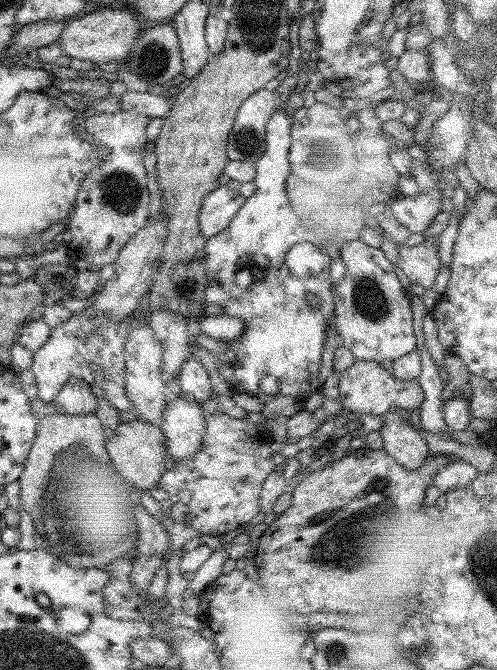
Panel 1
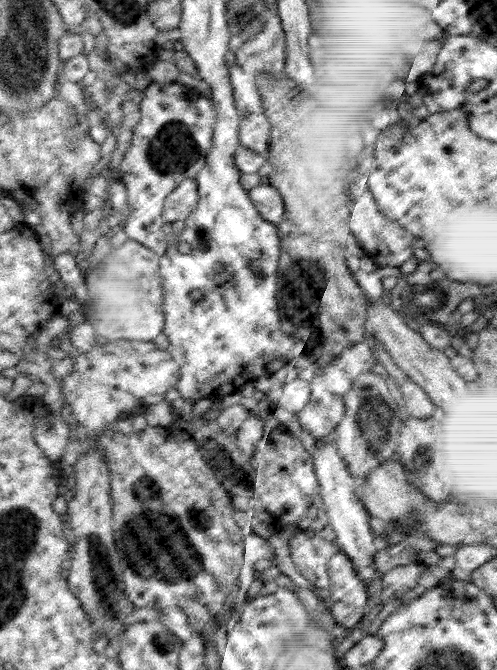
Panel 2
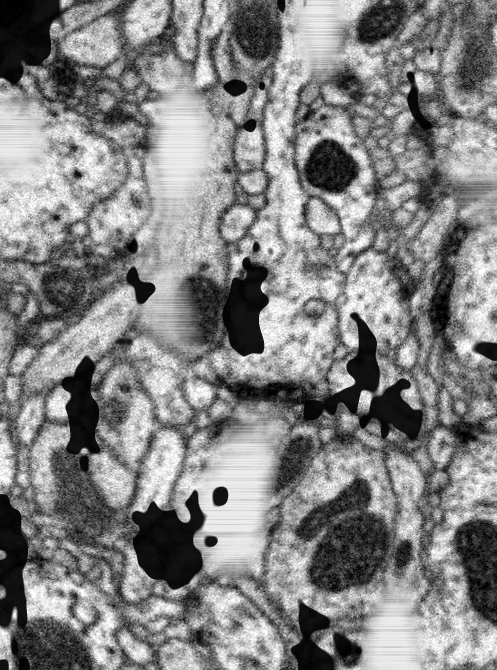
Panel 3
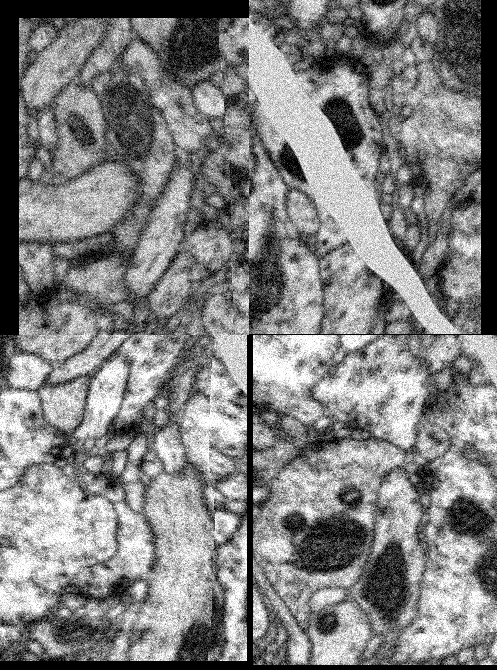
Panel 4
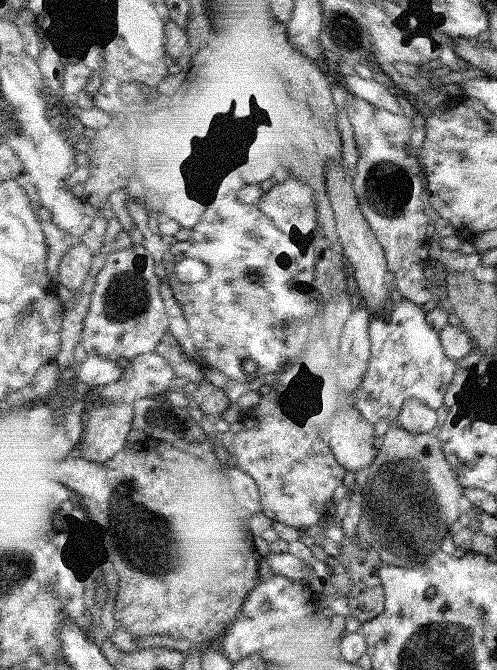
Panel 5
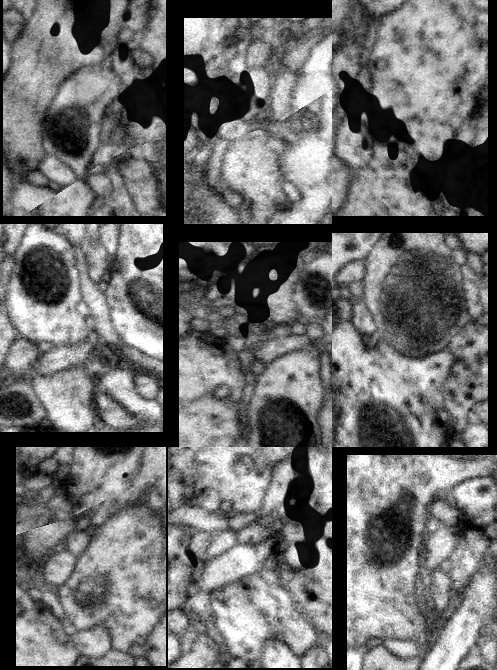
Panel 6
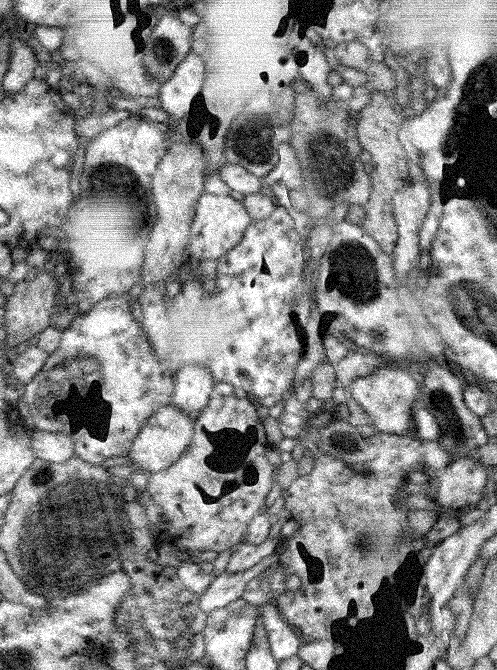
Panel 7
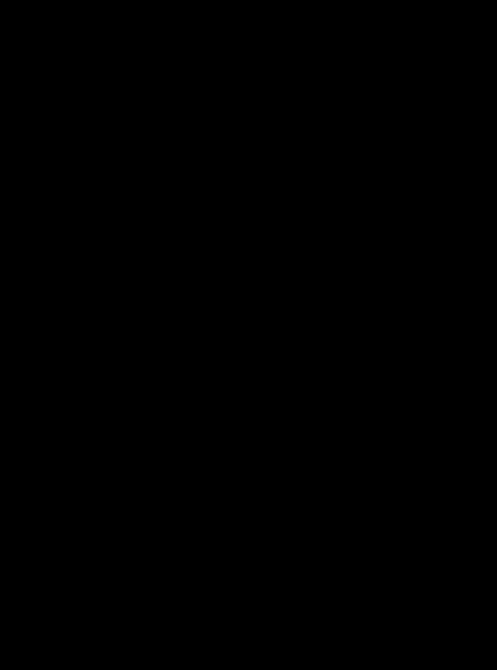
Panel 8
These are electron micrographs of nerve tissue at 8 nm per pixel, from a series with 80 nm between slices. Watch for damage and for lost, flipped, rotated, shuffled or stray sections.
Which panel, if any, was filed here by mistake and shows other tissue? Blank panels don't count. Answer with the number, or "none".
none

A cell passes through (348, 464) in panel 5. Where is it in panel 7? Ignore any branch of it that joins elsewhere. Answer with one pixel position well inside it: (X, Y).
(162, 440)

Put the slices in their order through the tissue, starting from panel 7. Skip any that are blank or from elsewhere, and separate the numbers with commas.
7, 6, 5, 1, 3, 2, 4

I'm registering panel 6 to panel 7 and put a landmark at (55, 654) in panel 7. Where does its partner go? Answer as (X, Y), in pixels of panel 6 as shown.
(411, 418)

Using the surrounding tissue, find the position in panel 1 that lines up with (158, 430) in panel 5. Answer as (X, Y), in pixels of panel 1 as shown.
(354, 441)

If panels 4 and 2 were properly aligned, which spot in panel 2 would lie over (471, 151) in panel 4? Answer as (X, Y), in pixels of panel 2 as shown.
(19, 178)

